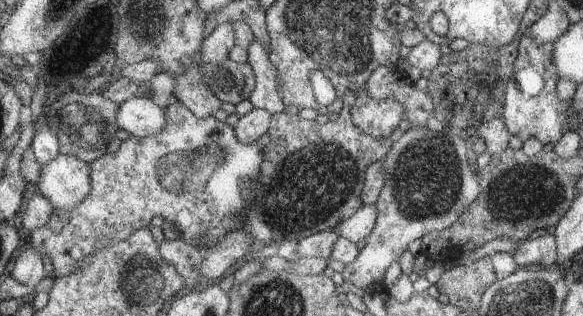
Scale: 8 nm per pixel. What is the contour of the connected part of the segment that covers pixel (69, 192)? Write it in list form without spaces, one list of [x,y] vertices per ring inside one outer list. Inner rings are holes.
[[[59,154],[59,157],[44,164],[39,178],[39,192],[46,196],[54,210],[70,210],[82,203],[91,193],[91,166],[74,156]]]

